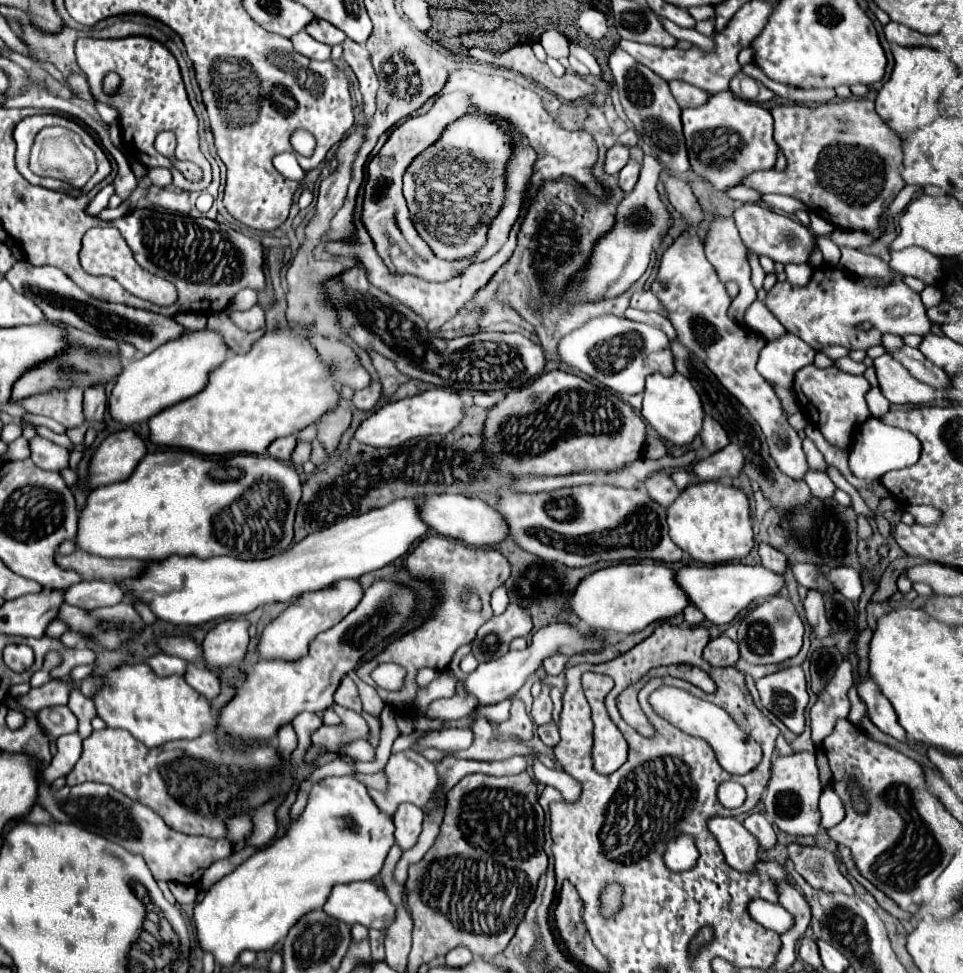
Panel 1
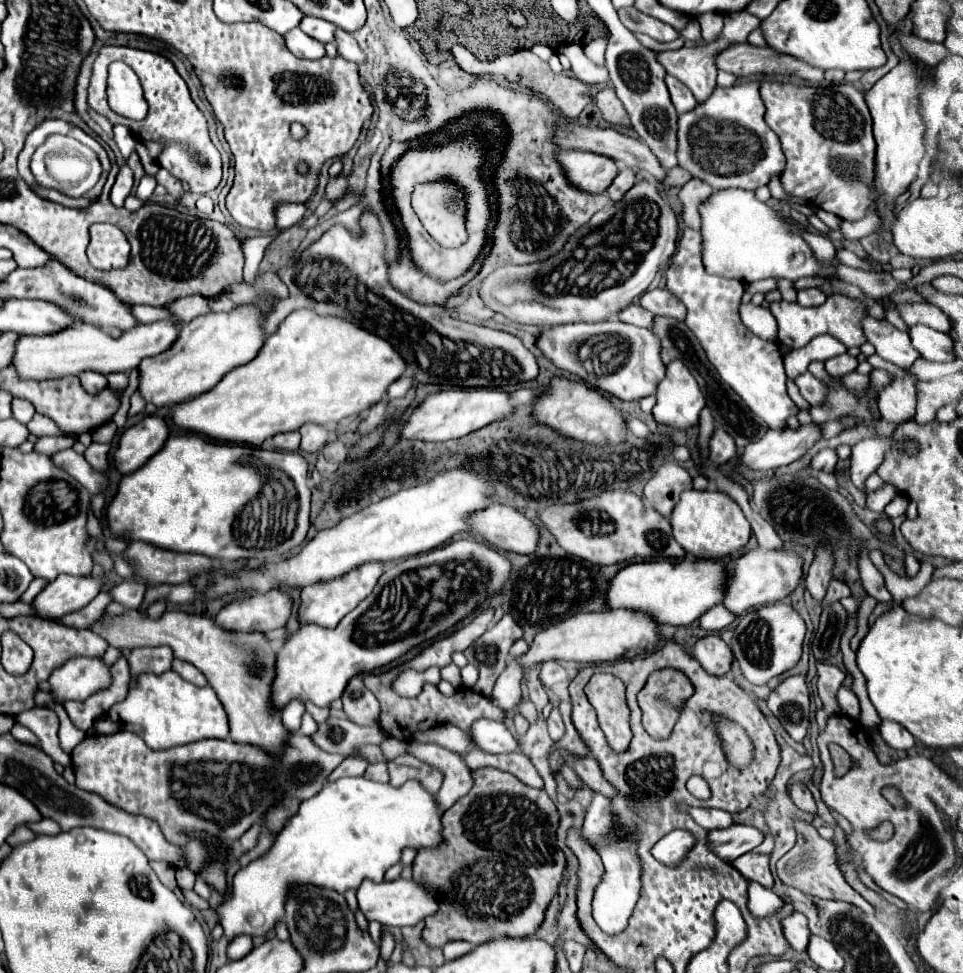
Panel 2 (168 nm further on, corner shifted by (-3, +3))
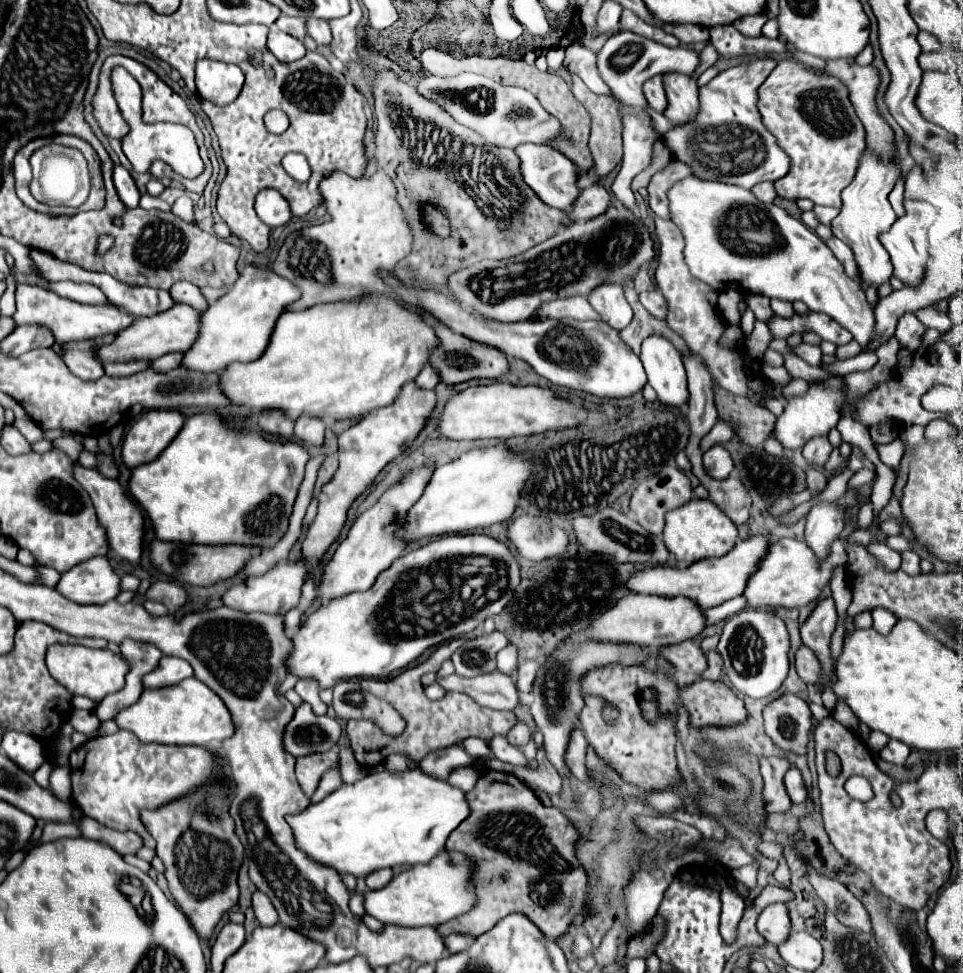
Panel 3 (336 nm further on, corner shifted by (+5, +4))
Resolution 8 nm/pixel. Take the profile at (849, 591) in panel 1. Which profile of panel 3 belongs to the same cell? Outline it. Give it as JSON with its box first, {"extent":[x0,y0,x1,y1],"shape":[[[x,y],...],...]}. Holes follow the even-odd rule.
{"extent":[800,597,838,693],"shape":[[[828,597],[816,605],[812,615],[800,627],[802,643],[808,645],[816,653],[816,657],[820,659],[820,665],[822,665],[822,677],[818,683],[814,683],[814,687],[820,693],[824,691],[826,683],[830,683],[832,673],[834,673],[834,663],[832,663],[832,655],[830,655],[830,639],[836,629],[836,623],[838,623],[838,615],[836,615],[836,607],[834,607],[834,599]]]}

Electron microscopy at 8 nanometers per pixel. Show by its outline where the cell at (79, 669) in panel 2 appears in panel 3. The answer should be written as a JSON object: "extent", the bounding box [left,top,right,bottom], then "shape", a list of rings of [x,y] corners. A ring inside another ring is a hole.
{"extent":[46,645,128,701],"shape":[[[50,645],[46,653],[46,665],[50,675],[68,691],[94,701],[102,701],[106,695],[120,691],[128,673],[128,661],[124,655],[112,653],[110,649],[90,649],[84,645]]]}

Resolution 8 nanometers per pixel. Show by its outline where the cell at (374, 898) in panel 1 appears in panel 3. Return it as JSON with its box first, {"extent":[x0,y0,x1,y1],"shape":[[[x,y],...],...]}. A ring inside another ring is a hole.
{"extent":[364,849,478,927],"shape":[[[442,849],[430,863],[414,865],[398,873],[386,887],[366,891],[364,909],[382,923],[400,927],[438,927],[454,917],[468,913],[476,905],[476,877],[478,865],[464,853]]]}

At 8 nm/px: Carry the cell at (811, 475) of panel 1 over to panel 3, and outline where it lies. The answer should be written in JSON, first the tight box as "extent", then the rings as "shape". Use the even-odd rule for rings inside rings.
{"extent":[802,437,832,467],"shape":[[[828,437],[808,439],[808,443],[802,449],[802,455],[806,457],[806,461],[810,465],[816,465],[816,467],[822,467],[828,461],[830,453],[832,453],[832,445],[830,445]]]}

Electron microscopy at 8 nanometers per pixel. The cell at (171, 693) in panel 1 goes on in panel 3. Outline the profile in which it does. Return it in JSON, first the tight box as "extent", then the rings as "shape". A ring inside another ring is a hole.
{"extent":[114,677,236,747],"shape":[[[188,677],[178,685],[162,689],[146,689],[140,699],[114,719],[120,729],[132,731],[144,743],[166,745],[200,745],[220,747],[220,743],[234,735],[236,723],[222,703],[222,699],[196,677]]]}

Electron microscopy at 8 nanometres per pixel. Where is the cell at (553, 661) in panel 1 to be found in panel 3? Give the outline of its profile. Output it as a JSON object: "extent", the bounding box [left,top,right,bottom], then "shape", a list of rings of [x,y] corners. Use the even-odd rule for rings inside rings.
{"extent":[516,661,540,693],"shape":[[[524,661],[524,663],[518,665],[518,679],[516,679],[518,691],[528,693],[532,689],[532,683],[534,683],[534,677],[536,677],[538,667],[540,665],[536,661]]]}

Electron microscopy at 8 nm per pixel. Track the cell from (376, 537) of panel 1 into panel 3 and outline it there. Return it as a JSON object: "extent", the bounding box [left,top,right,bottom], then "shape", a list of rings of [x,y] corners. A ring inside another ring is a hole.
{"extent":[398,443,532,543],"shape":[[[506,443],[466,451],[456,461],[434,471],[432,481],[424,489],[418,503],[410,509],[406,517],[408,523],[398,531],[398,535],[412,543],[422,537],[438,537],[444,533],[484,529],[494,523],[506,523],[512,519],[528,475],[532,475],[532,459],[512,455]]]}

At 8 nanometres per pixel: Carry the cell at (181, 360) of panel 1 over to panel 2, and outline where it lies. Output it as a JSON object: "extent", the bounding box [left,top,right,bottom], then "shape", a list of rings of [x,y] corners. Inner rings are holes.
{"extent":[138,300,272,408],"shape":[[[262,300],[252,306],[238,306],[232,312],[210,312],[206,316],[198,316],[196,320],[182,324],[180,336],[176,344],[168,348],[168,352],[160,352],[160,356],[144,358],[138,364],[140,386],[138,392],[148,404],[158,408],[170,406],[176,402],[186,402],[194,396],[200,396],[212,390],[220,378],[236,366],[248,364],[252,356],[262,348],[262,328],[260,316],[272,308],[270,300]]]}

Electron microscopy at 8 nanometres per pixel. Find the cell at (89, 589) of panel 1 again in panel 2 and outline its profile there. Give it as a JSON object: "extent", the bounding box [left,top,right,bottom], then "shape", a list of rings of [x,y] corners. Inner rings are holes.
{"extent":[108,582,146,608],"shape":[[[120,582],[108,594],[124,608],[138,608],[144,598],[144,590],[146,586],[142,582]]]}

